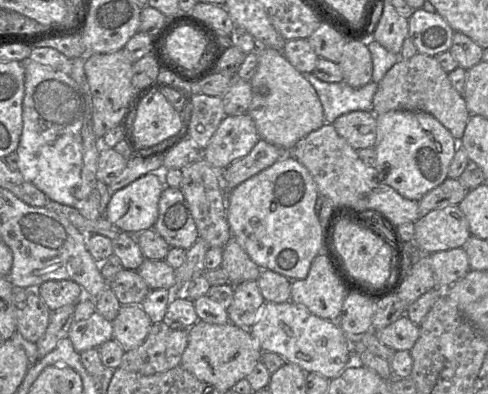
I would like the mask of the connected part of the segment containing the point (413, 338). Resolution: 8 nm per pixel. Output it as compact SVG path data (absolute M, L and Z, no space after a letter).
M402 315L392 324L374 331L378 340L398 351L410 351L419 337L419 325Z

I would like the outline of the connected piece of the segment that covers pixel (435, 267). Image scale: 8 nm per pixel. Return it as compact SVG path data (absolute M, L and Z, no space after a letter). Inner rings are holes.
M454 248L429 255L436 287L445 290L470 271L468 256L464 248Z

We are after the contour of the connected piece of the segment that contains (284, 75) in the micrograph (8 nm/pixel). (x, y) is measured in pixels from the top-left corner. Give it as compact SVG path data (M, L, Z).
M259 44L255 51L258 64L254 76L249 81L253 97L247 114L253 120L260 139L284 149L293 149L299 140L325 123L321 102L312 85L288 62L282 51L259 46Z

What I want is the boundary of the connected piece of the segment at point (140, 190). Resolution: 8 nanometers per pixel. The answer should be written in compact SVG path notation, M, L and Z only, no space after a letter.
M147 173L111 195L105 210L110 222L130 234L154 227L164 180L161 173Z

